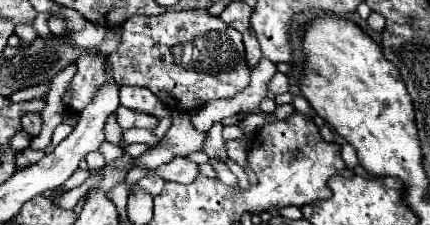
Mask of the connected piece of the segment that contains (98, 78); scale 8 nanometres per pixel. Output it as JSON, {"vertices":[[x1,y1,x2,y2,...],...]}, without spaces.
{"vertices":[[85,54,77,60,77,74,69,86,71,98,65,102,71,112,79,114,95,98,95,92,101,88,101,84,105,84,103,62,103,54]]}

